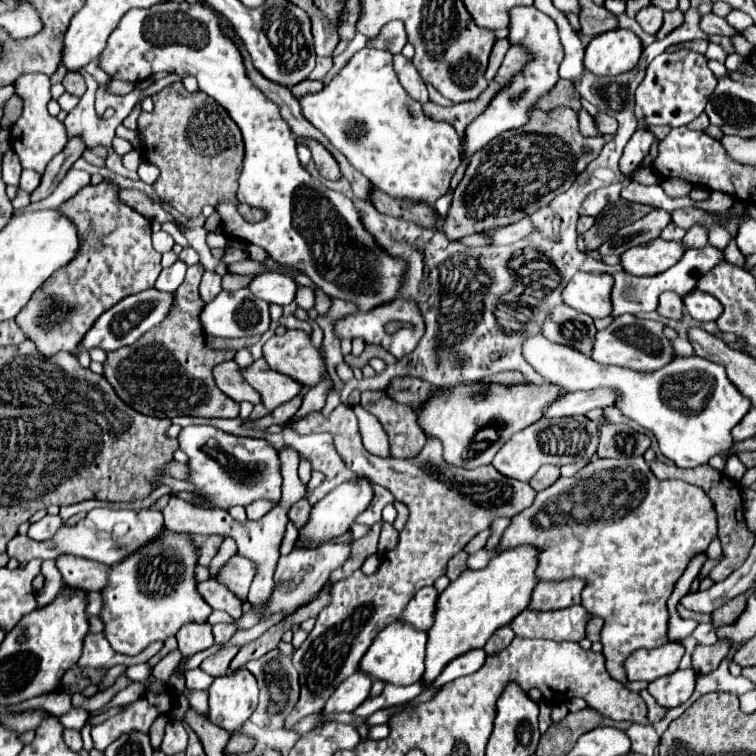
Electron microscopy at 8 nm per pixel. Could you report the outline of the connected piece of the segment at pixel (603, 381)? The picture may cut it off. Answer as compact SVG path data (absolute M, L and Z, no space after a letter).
M529 336L525 338L523 344L523 356L525 360L551 384L557 384L565 390L595 390L595 388L611 388L617 394L615 406L631 420L635 420L639 426L647 428L649 432L655 434L661 452L673 460L681 468L695 468L697 464L705 464L711 456L721 454L731 448L731 428L749 412L751 400L747 396L741 396L739 388L733 386L733 382L727 378L725 368L721 364L715 364L707 358L701 358L697 354L677 358L665 368L651 372L651 374L641 374L633 372L623 366L605 366L595 362L591 356L585 356L577 352L575 348L565 348L561 344L549 342L545 336Z

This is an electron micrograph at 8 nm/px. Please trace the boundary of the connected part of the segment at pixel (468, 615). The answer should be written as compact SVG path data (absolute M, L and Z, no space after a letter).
M511 548L495 556L483 570L467 568L439 594L433 612L433 626L427 630L425 672L421 676L425 686L429 686L457 656L473 648L483 648L497 628L507 626L519 612L527 608L529 596L537 584L535 562L537 548Z

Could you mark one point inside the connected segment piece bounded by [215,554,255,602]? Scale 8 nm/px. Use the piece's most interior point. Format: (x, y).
(237, 573)

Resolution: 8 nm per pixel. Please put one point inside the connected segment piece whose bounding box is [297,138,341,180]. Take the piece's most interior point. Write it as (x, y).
(327, 165)

